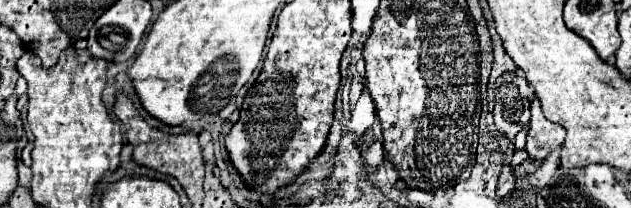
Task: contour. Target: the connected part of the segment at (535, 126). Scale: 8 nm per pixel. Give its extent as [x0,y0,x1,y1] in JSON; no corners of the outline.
[526,98,566,160]

